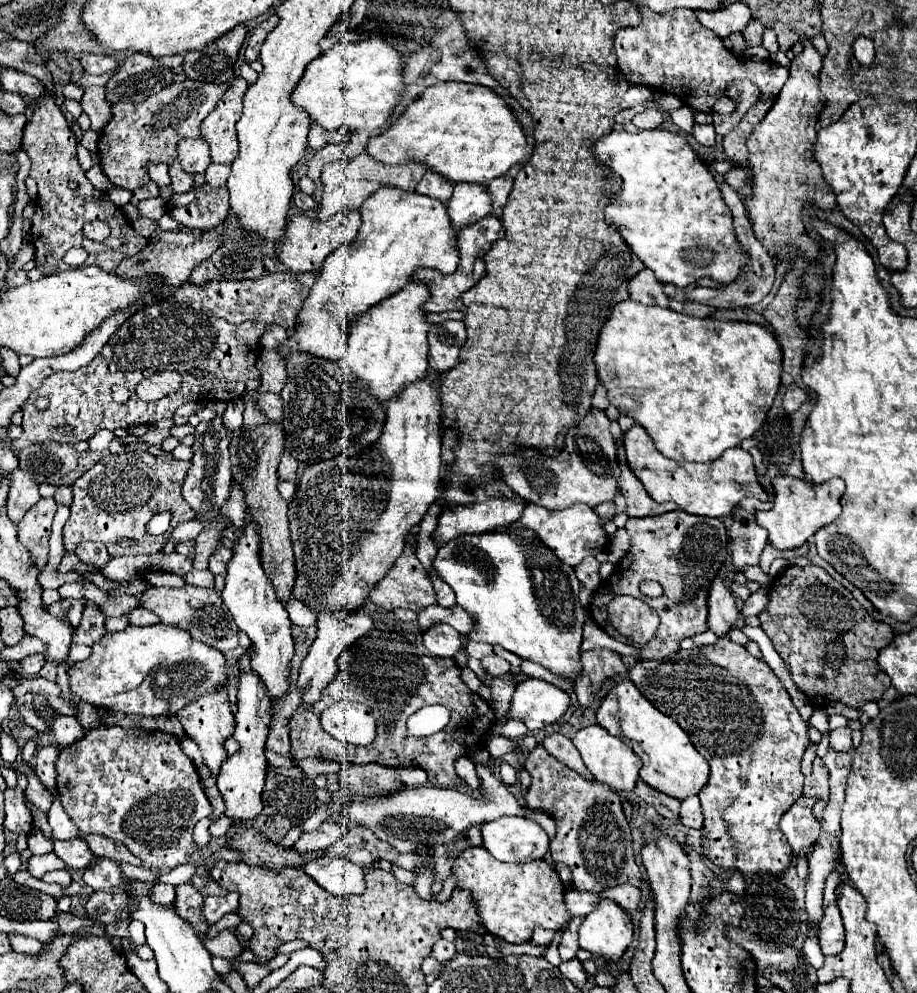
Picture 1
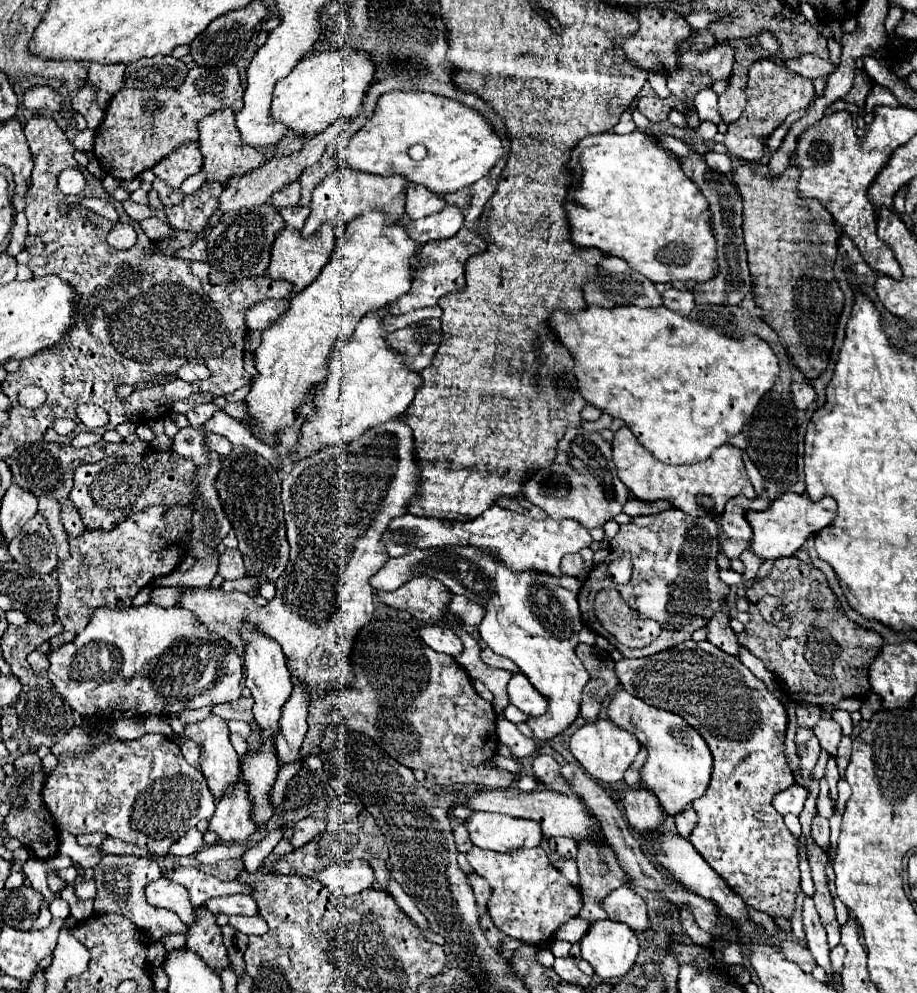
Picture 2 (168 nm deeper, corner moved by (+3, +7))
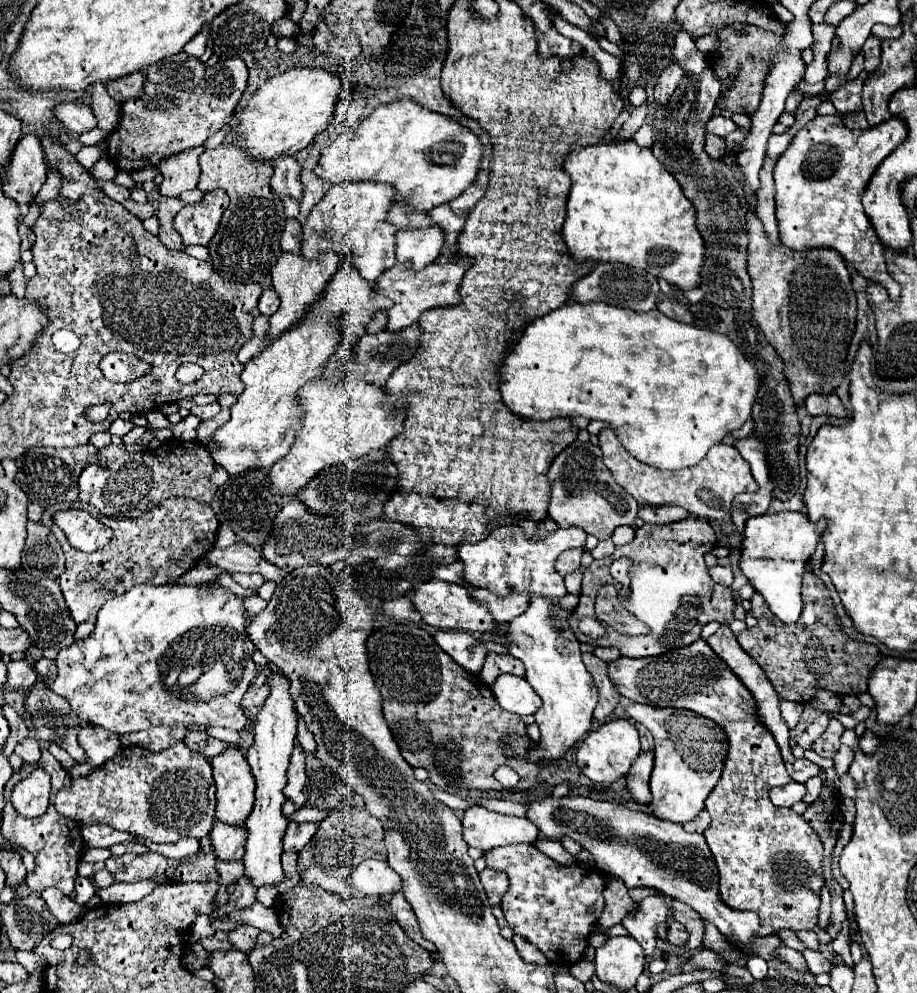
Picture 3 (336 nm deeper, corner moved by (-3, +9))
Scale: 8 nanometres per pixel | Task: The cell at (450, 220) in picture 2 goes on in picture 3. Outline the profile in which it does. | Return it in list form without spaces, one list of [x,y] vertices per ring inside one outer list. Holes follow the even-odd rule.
[[[439,227],[429,229],[399,229],[395,233],[395,257],[397,263],[407,269],[423,269],[441,255],[443,231]]]

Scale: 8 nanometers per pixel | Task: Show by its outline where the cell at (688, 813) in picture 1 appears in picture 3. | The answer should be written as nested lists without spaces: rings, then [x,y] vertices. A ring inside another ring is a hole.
[[[701,811],[693,821],[689,821],[689,823],[685,823],[683,825],[683,829],[687,829],[689,833],[703,833],[707,827],[709,827],[709,813],[707,811]]]

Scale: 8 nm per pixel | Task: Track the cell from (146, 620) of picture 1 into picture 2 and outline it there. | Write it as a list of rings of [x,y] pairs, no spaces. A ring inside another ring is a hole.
[[[157,587],[151,591],[149,603],[157,603],[159,607],[173,607],[181,595],[181,587]]]

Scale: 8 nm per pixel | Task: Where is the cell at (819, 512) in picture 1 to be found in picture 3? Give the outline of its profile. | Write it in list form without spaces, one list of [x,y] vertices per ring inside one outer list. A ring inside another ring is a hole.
[[[795,511],[759,515],[759,517],[751,517],[745,523],[739,567],[753,585],[753,589],[765,599],[773,615],[783,623],[797,623],[801,615],[801,607],[803,607],[801,577],[823,531],[825,531],[825,519],[819,523],[811,523],[807,515]]]

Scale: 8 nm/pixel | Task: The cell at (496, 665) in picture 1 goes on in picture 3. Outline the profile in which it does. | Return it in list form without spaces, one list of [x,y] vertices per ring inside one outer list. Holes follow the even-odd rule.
[[[489,653],[487,655],[487,661],[483,665],[483,671],[481,671],[481,679],[491,685],[499,675],[503,673],[513,673],[513,675],[525,675],[525,667],[519,659],[511,657],[511,655],[497,655],[497,653]]]

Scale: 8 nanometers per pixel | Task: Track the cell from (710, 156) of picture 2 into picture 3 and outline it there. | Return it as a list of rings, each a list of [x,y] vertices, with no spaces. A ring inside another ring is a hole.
[[[707,133],[707,135],[705,135],[705,151],[707,151],[713,159],[723,159],[723,155],[725,155],[725,151],[727,151],[725,139],[721,139],[719,135]]]

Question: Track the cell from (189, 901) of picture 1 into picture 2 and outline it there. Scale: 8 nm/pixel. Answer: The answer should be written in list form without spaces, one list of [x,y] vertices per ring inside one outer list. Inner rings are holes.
[[[203,905],[195,907],[195,921],[187,925],[187,947],[197,951],[215,971],[229,967],[227,951],[221,939],[221,927],[215,923],[215,915]]]

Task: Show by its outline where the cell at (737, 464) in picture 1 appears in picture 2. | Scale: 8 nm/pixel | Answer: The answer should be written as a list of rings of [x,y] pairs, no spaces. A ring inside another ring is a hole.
[[[621,427],[615,433],[611,445],[613,445],[613,461],[619,469],[619,477],[637,499],[645,499],[645,501],[667,499],[673,507],[689,515],[717,517],[723,513],[723,507],[731,497],[737,495],[745,495],[751,499],[757,497],[741,459],[743,451],[735,445],[725,443],[719,449],[715,449],[709,459],[693,465],[667,465],[661,463],[659,459],[653,459],[653,455],[649,455],[649,451],[645,451],[645,447],[637,443],[637,437],[633,435],[633,431],[629,431],[629,427]]]

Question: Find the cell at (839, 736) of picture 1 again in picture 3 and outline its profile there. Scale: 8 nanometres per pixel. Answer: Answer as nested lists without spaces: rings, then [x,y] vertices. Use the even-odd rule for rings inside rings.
[[[831,719],[831,723],[829,723],[829,727],[825,729],[823,737],[819,737],[819,739],[811,745],[811,749],[813,749],[817,755],[821,755],[821,757],[833,759],[835,753],[839,751],[839,747],[841,747],[841,741],[839,741],[839,739],[841,739],[843,731],[845,731],[845,727],[843,727],[837,719]]]

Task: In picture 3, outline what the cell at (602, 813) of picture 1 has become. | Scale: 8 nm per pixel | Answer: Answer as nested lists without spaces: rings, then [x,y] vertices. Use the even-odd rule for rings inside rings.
[[[609,875],[607,879],[607,889],[603,891],[603,895],[605,895],[605,909],[599,919],[599,931],[591,935],[593,949],[599,949],[599,945],[607,941],[607,929],[621,923],[623,917],[635,907],[635,903],[627,893],[627,887],[623,887],[623,881],[619,881],[613,875]]]

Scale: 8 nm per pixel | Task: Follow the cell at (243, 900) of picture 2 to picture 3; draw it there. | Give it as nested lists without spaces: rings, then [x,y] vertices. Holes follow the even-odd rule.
[[[253,903],[249,909],[243,909],[243,911],[237,909],[231,915],[227,915],[227,919],[237,919],[245,925],[259,927],[261,931],[267,931],[273,937],[283,935],[283,925],[279,925],[279,917],[277,917],[275,909],[267,909],[261,903]]]

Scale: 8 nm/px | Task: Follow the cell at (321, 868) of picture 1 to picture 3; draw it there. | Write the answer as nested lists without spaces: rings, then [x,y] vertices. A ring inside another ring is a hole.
[[[367,859],[353,869],[353,883],[359,895],[391,895],[399,891],[399,875],[387,865],[387,861]]]

